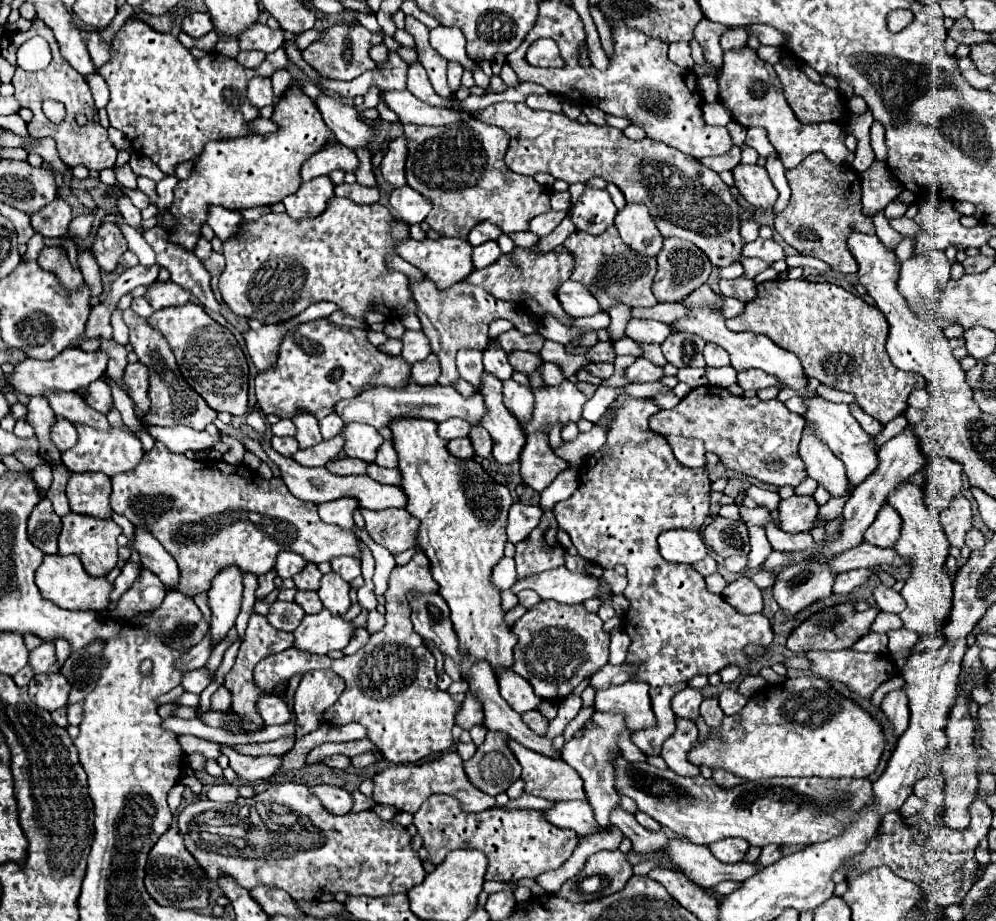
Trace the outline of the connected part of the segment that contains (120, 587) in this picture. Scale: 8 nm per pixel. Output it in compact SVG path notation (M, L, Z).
M127 560L127 564L125 564L123 570L121 570L121 574L119 574L117 580L113 582L113 584L115 584L115 590L113 590L113 594L111 594L111 604L115 604L115 602L121 598L121 594L127 592L127 588L131 588L131 584L133 584L135 578L139 576L139 572L141 572L141 564Z

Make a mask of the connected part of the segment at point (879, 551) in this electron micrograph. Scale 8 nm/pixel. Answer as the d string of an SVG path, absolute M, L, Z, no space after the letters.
M861 542L859 546L833 558L829 564L835 572L847 572L855 568L869 568L869 566L881 566L881 564L891 564L895 568L901 568L907 564L907 560L899 556L895 548L877 548L869 542Z

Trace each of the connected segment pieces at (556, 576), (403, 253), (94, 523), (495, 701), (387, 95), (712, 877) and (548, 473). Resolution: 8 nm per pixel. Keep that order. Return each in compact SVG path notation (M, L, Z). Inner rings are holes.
M565 566L521 578L510 588L515 594L524 589L535 590L543 600L551 598L551 600L559 600L563 604L581 604L589 598L599 596L601 592L607 592L607 594L611 592L607 588L601 590L601 584L595 576L569 572Z
M439 238L439 240L399 240L399 244L395 244L395 250L401 258L409 260L413 266L417 266L425 276L429 276L441 290L451 288L457 282L463 282L471 272L473 272L473 262L471 262L471 244L467 244L467 240L463 238Z
M65 514L63 530L59 536L59 554L77 554L91 576L107 576L111 568L117 566L117 536L121 528L113 520L99 520L85 514Z
M479 662L479 664L475 664L475 666L471 668L469 690L473 692L473 696L481 702L483 710L485 710L485 724L488 724L485 726L489 731L505 732L509 738L517 740L519 744L523 744L523 746L527 746L529 750L535 750L535 752L539 752L539 754L543 754L543 756L549 756L549 758L559 758L559 756L561 756L559 750L553 746L553 742L551 742L549 738L531 732L531 730L527 728L527 724L523 724L521 714L517 714L517 712L501 698L497 678L495 678L495 674L493 674L493 670L491 670L491 666L489 666L487 662Z
M383 90L381 100L401 118L403 124L427 124L427 126L443 126L469 118L467 114L457 114L447 108L435 108L419 102L407 90Z
M687 838L669 840L669 846L659 856L661 860L683 870L695 884L703 888L711 888L723 880L741 882L751 878L753 874L759 874L761 870L755 862L723 864L711 854L707 846L691 844Z
M545 432L527 436L527 444L521 452L521 478L535 492L543 492L555 476L567 468L567 464L553 454Z

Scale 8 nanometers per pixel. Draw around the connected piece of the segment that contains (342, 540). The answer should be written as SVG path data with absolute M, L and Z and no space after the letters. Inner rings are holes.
M155 444L131 472L111 476L111 486L113 512L127 516L137 528L149 530L175 558L181 570L177 590L185 596L197 596L199 592L209 590L211 580L227 566L237 566L243 572L251 570L253 574L265 574L273 568L277 552L281 550L293 550L315 564L327 562L335 556L361 558L359 540L353 532L343 532L339 526L321 522L313 502L295 498L283 480L265 480L245 464L231 466L223 460L189 460L185 454L175 454L163 448L163 444Z

